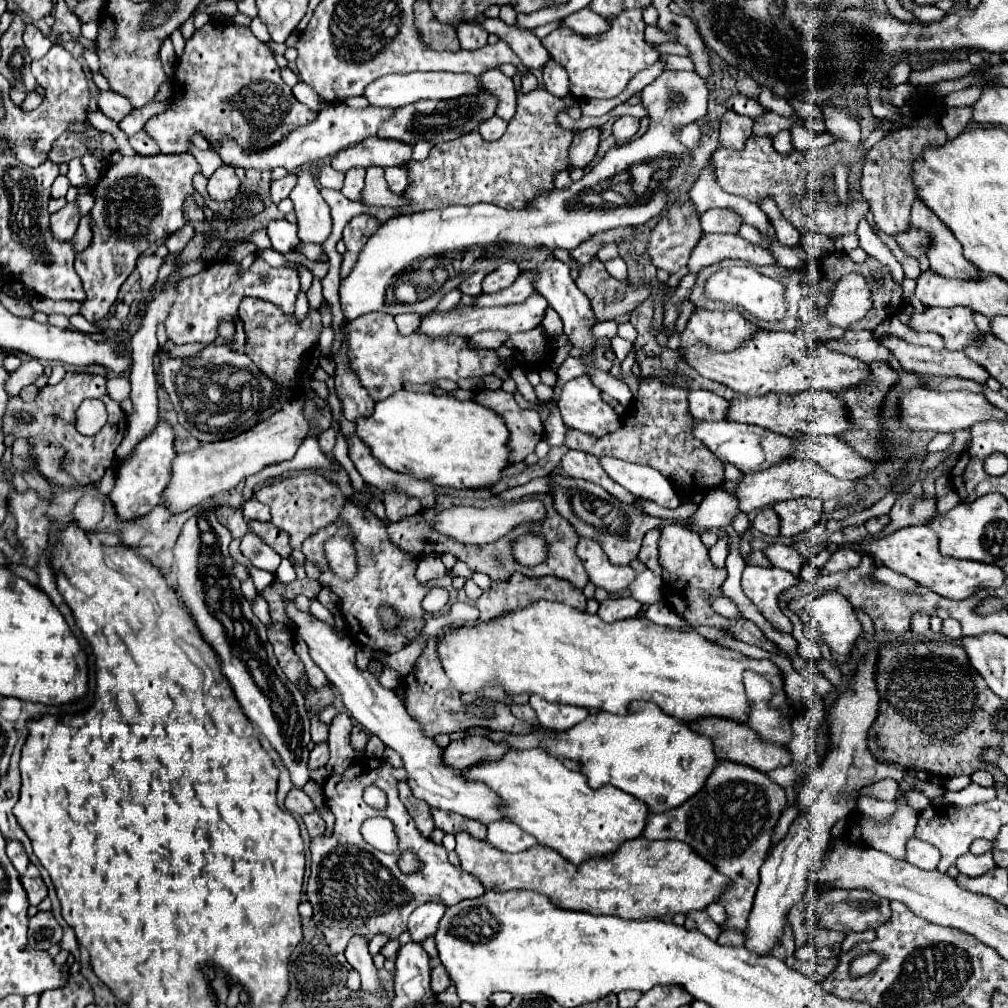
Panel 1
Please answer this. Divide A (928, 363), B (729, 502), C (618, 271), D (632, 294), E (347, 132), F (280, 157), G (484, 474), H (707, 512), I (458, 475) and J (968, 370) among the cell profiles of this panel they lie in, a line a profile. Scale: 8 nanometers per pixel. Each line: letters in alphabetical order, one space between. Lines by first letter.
A J
B H
C
D
E F
G I

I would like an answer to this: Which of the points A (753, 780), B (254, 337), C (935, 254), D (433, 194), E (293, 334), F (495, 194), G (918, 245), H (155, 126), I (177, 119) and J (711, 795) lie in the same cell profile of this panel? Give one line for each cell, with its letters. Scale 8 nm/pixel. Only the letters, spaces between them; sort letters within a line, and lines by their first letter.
A J
B E
C
D F
G
H I

